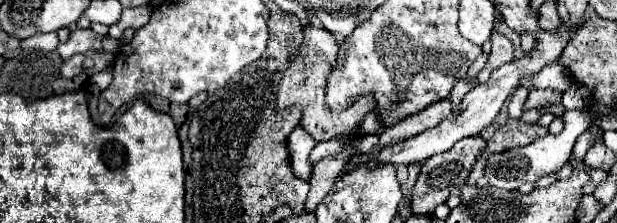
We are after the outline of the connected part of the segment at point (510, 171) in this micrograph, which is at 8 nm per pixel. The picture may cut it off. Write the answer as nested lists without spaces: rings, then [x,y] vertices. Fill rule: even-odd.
[[[574,109],[574,111],[566,111],[566,125],[562,129],[560,135],[546,135],[536,139],[534,143],[526,145],[526,147],[514,147],[502,153],[492,153],[488,157],[488,169],[486,169],[486,177],[494,187],[502,187],[502,189],[520,189],[524,183],[530,181],[538,181],[540,177],[558,171],[570,157],[570,151],[576,143],[576,139],[590,127],[592,119],[588,115],[586,109]]]

